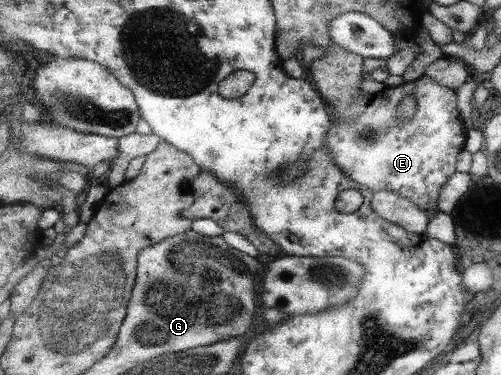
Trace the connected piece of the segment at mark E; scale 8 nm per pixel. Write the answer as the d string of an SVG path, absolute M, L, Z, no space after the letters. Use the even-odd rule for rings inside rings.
M425 74L417 81L404 82L394 88L385 87L383 91L371 96L371 106L358 117L336 117L335 125L326 135L326 146L334 160L347 177L358 181L377 193L383 189L395 191L399 195L415 202L421 209L437 209L440 195L447 182L457 173L459 153L467 143L466 122L461 118L457 105L457 91ZM405 97L417 101L417 112L406 121L398 121L399 105Z

